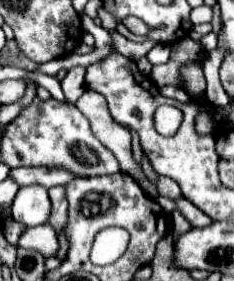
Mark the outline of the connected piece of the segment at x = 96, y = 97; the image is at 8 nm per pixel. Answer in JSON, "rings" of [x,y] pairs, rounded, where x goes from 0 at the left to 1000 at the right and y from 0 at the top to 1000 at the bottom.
{"rings":[[[363,324],[363,359],[329,359],[329,388],[380,423],[389,466],[415,495],[500,559],[517,609],[560,623],[628,694],[671,708],[671,673],[628,644],[603,594],[560,559],[560,473],[474,423],[449,345],[406,324]]]}

